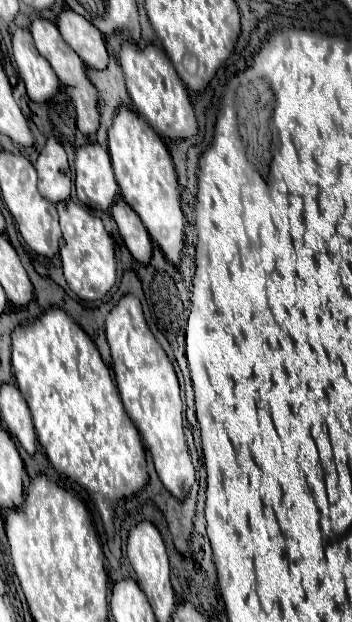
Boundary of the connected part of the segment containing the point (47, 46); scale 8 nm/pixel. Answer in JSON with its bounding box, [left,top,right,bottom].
[30,19,100,135]

